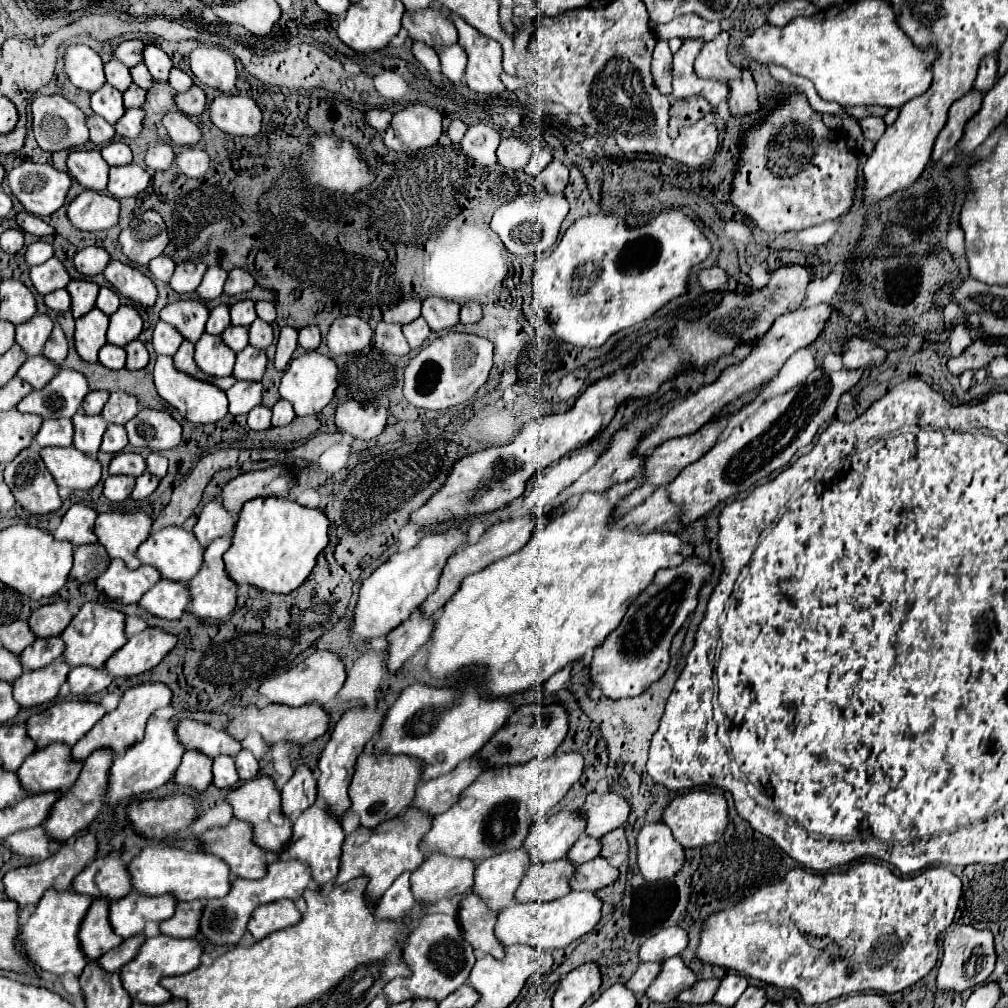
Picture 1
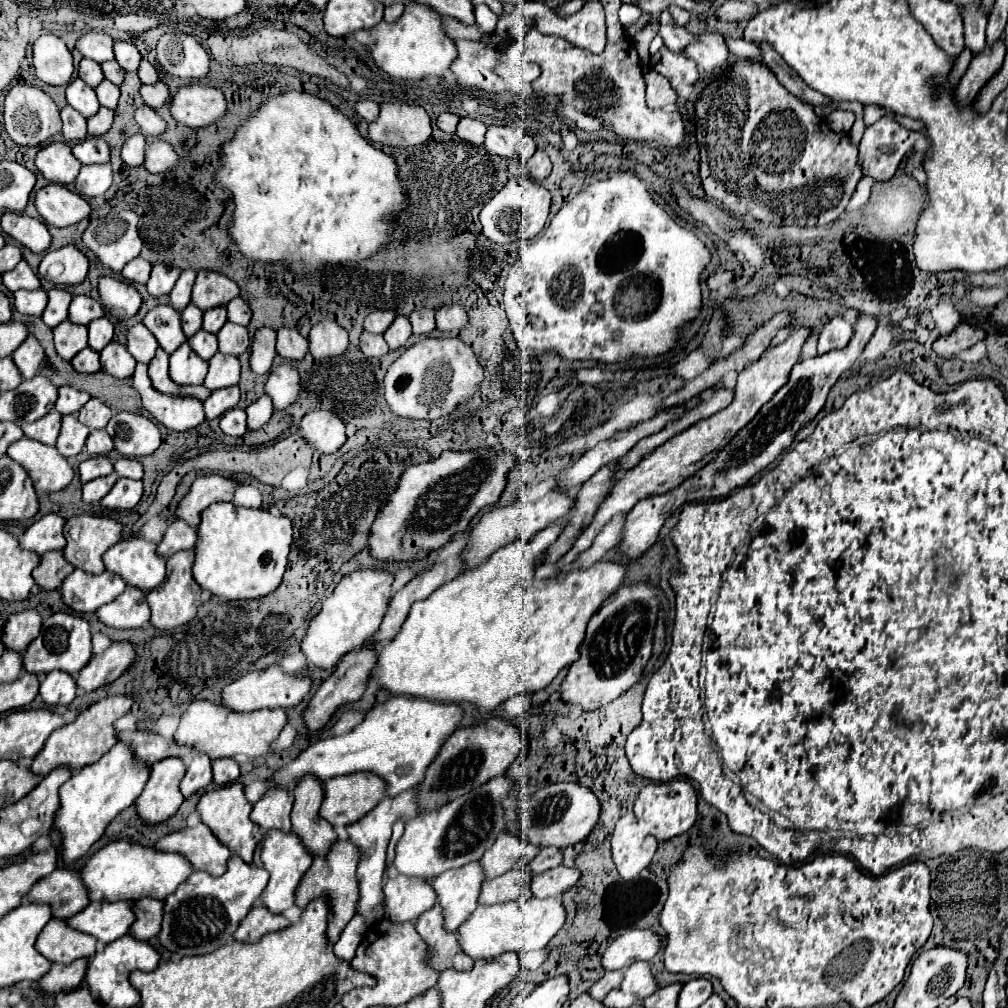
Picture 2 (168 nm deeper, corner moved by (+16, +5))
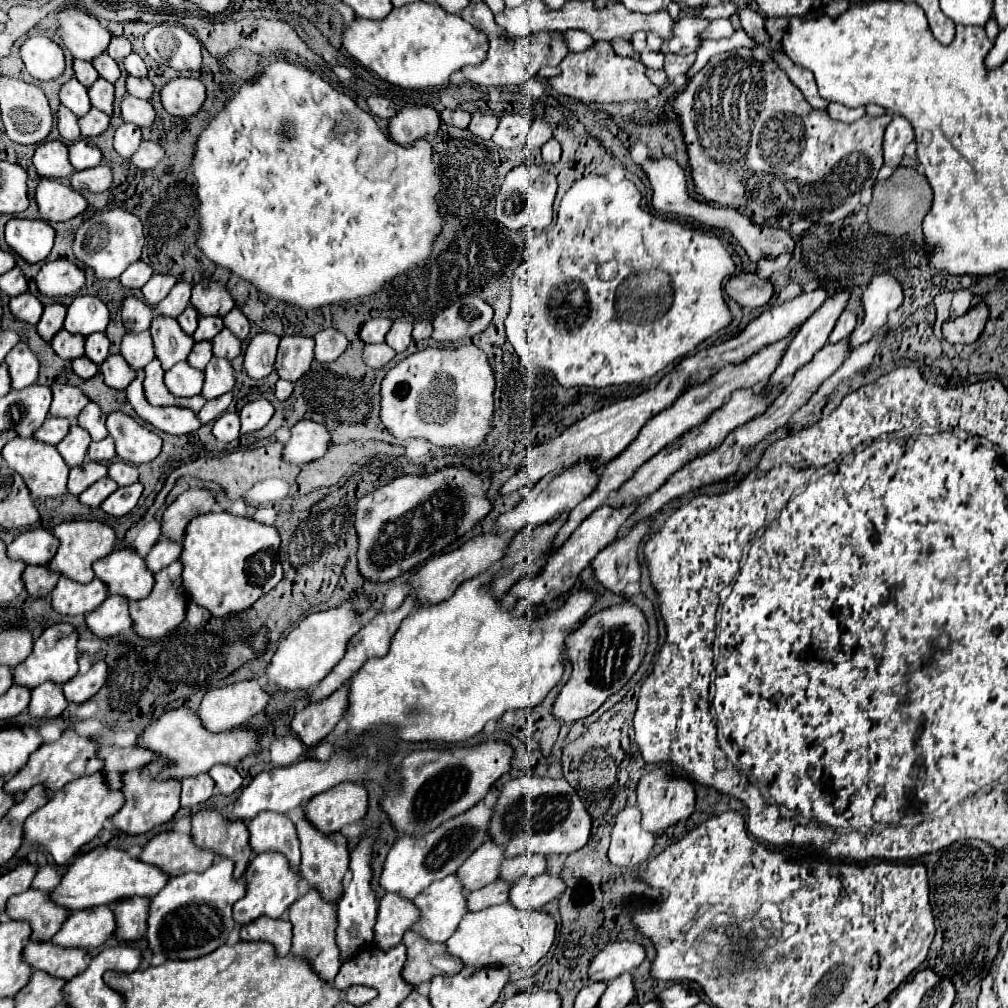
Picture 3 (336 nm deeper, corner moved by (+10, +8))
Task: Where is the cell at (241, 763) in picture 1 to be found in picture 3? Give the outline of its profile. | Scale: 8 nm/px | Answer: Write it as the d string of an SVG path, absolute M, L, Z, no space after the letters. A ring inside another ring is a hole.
M214 765L208 773L210 773L210 777L214 779L216 787L218 787L224 795L230 795L232 791L236 791L236 789L242 785L242 777L240 777L240 773L236 771L236 767L232 767L232 765Z

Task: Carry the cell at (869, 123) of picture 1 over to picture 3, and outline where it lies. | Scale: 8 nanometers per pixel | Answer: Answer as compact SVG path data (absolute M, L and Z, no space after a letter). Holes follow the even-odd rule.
M830 103L826 111L828 111L830 117L834 117L836 121L842 121L842 123L852 123L852 121L856 121L856 119L860 119L864 115L864 107L850 109L850 107L842 105L842 103Z

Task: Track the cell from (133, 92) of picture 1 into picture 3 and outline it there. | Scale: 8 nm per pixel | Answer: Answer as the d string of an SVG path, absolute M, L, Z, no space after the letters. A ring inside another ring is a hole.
M98 79L90 89L88 89L88 95L90 95L90 101L92 101L92 107L96 109L102 109L104 113L112 115L112 109L114 109L114 85L106 79Z

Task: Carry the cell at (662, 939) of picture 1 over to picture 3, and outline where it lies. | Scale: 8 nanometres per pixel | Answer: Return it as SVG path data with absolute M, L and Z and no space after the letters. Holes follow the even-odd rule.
M616 941L606 945L590 963L592 981L612 981L624 971L634 971L646 959L644 945L636 941Z

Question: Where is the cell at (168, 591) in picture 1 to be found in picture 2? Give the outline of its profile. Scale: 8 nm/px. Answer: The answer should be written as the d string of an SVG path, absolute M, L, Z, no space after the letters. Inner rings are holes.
M126 588L114 602L104 604L96 610L102 624L116 630L130 630L148 624L148 604L144 602L144 592L138 588Z

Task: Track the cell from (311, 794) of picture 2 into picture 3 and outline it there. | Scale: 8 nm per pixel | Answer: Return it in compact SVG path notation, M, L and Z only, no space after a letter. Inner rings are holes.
M298 811L300 817L296 819L296 831L298 831L298 839L300 839L300 849L302 849L302 863L300 863L300 871L302 871L302 879L308 881L310 887L316 887L324 899L334 901L340 893L342 893L342 879L348 871L348 863L350 863L350 855L348 855L348 841L342 837L342 833L320 833L320 829L316 829L304 815L304 811Z

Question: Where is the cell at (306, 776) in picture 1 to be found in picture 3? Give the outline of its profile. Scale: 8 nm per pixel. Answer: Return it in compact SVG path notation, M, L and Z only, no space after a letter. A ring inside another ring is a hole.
M258 813L258 817L248 823L248 831L254 853L280 851L290 859L294 869L298 867L300 843L290 817L282 813Z

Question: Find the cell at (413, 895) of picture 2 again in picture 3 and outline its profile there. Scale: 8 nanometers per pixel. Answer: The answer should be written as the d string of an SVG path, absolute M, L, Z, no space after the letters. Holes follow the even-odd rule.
M386 893L380 899L380 909L378 909L378 921L374 927L374 941L382 949L390 949L396 943L402 941L406 929L410 929L418 921L418 909L414 909L414 901L406 901L404 897L398 897L398 893Z

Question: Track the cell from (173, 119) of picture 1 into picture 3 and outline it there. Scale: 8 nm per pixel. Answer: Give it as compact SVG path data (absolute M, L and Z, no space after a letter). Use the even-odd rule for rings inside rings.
M126 95L122 101L122 117L128 123L134 123L138 127L148 127L156 119L156 111L150 101L142 101L138 97Z

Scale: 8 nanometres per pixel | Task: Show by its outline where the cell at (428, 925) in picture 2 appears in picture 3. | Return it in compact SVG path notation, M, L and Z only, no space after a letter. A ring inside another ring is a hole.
M416 929L406 931L402 941L408 947L402 977L412 985L430 981L434 975L456 975L464 969L458 957L450 957L450 953L446 953L444 943L426 941L426 937L420 937Z

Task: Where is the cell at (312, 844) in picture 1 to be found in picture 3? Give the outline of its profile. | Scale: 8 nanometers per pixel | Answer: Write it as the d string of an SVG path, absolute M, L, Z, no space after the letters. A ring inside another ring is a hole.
M268 852L257 855L249 864L243 875L246 881L246 895L234 905L234 919L244 925L254 921L260 915L280 917L298 897L298 883L302 879L298 869L290 869L290 861L282 857L282 853Z

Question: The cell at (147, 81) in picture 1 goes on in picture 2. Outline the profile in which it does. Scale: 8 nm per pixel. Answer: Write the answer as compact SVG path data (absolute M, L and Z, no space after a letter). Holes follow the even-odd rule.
M108 60L108 62L100 64L100 66L102 66L102 72L104 72L104 78L106 78L106 80L110 80L110 82L116 84L116 86L122 84L122 80L124 80L124 70L116 64L116 60Z

